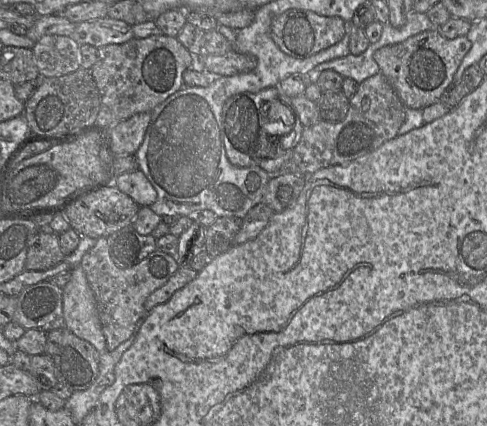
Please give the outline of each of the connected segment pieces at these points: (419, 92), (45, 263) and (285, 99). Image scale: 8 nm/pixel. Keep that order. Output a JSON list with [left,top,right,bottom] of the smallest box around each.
[[373,29,470,109],[25,231,65,270],[221,86,304,173]]

